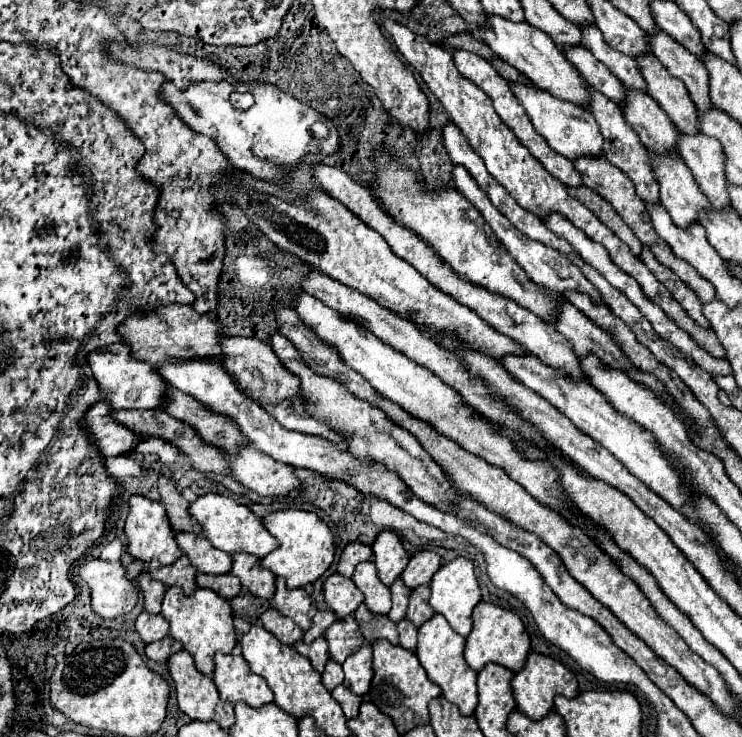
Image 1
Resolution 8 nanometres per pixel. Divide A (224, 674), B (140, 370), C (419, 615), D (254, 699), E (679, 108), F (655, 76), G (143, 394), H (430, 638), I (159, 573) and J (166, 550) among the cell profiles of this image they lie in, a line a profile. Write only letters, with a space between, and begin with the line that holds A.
A D
B G
C
E F
H
I
J

